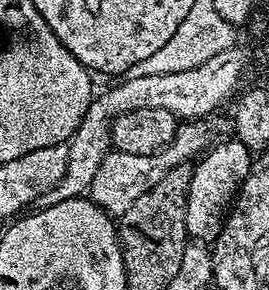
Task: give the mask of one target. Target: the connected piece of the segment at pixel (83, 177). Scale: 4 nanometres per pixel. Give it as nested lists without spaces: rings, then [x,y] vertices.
[[[235,45],[224,49],[224,53],[216,53],[216,57],[204,61],[204,65],[196,65],[192,69],[184,69],[180,73],[156,73],[144,77],[136,77],[131,74],[129,77],[115,82],[118,83],[115,87],[110,87],[107,91],[99,90],[91,98],[88,113],[84,113],[76,133],[68,140],[70,164],[64,177],[51,191],[44,193],[38,199],[37,206],[39,208],[51,207],[60,201],[77,199],[89,192],[92,177],[96,177],[96,169],[100,169],[100,161],[104,161],[104,157],[112,150],[110,130],[116,117],[120,117],[132,109],[144,109],[145,107],[168,109],[180,121],[213,116],[215,114],[213,111],[217,107],[224,106],[226,102],[229,104],[235,98],[236,92],[243,86],[243,84],[241,85],[242,78],[246,75],[246,66],[249,63],[250,59],[246,56],[245,49],[241,45]]]

